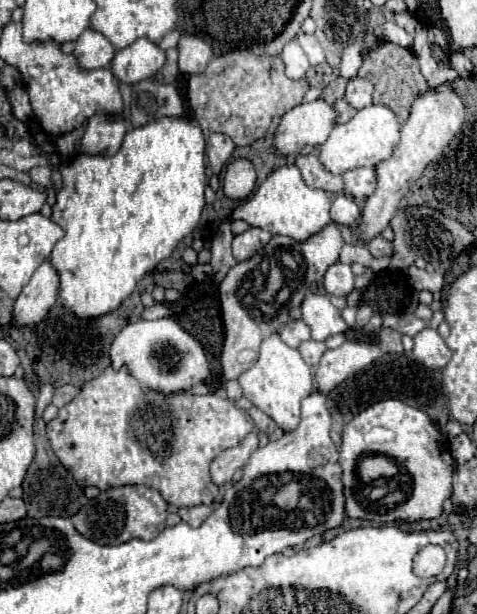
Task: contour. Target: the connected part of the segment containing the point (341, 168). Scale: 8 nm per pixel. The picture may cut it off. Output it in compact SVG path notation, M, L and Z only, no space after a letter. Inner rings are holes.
M371 105L357 111L347 123L335 125L329 139L319 147L319 161L333 175L343 175L355 167L375 167L375 163L389 159L399 141L399 121L395 113L383 105Z

